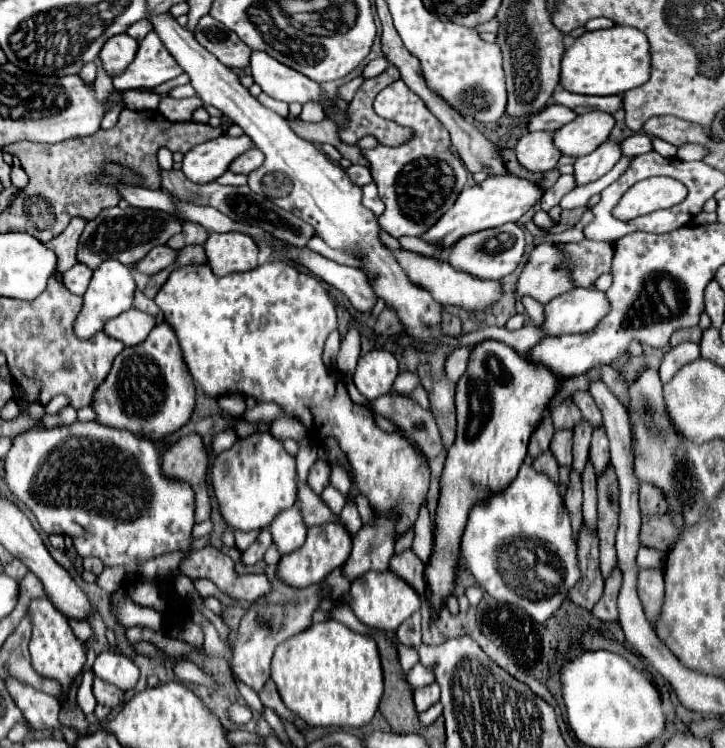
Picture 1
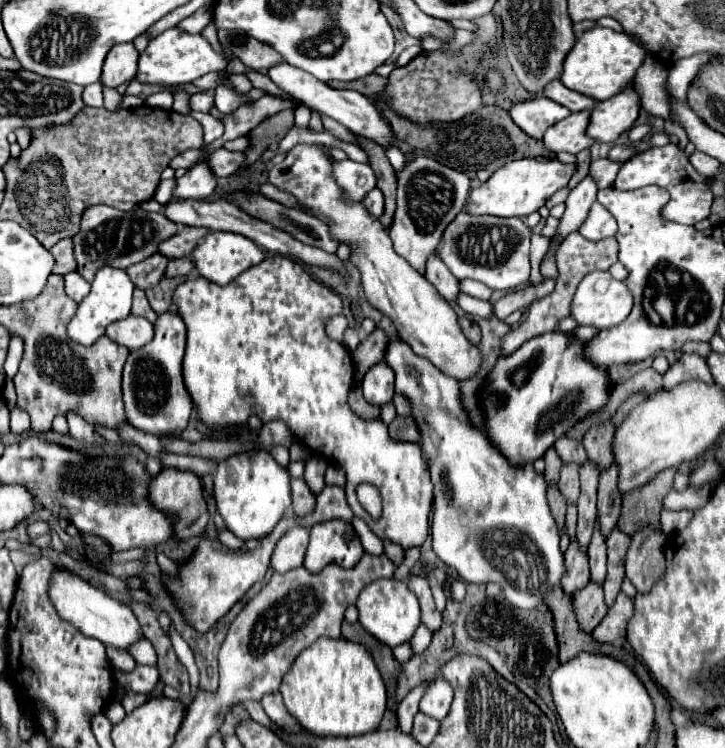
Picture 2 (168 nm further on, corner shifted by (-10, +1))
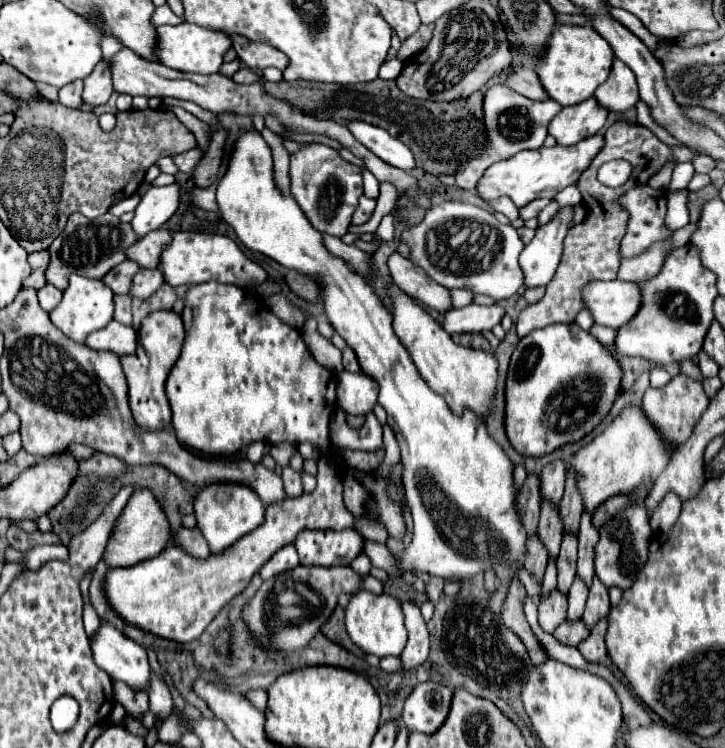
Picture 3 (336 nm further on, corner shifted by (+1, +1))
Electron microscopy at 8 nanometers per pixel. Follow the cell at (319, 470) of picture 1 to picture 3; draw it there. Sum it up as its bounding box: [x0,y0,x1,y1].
[282,466,302,498]

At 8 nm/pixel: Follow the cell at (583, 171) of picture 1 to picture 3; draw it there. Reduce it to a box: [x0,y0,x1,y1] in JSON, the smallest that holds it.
[520,206,572,286]

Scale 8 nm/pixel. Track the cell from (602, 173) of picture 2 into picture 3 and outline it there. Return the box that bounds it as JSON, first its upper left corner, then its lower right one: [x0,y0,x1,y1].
[552,184,582,208]

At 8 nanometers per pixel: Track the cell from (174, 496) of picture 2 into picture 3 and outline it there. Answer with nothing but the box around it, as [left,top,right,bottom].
[104,490,170,568]

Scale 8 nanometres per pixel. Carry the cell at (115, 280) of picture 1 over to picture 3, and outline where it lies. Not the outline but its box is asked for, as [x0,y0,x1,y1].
[50,274,114,342]

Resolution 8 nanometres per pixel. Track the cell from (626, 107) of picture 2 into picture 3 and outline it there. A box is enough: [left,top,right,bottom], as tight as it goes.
[594,58,638,110]

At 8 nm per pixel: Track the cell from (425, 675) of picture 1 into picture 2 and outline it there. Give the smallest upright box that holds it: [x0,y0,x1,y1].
[397,682,431,732]

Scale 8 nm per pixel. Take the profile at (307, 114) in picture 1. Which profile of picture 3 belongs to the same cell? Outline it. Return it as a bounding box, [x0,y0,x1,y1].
[174,150,202,174]

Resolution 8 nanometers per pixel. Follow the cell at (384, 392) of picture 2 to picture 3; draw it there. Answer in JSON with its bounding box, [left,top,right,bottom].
[336,372,378,416]

